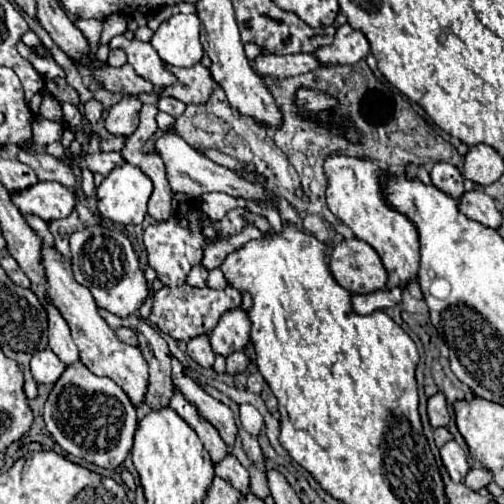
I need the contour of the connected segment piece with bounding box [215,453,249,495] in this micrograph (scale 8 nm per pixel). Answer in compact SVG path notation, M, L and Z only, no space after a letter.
M229 453L221 465L215 465L215 475L229 481L235 489L241 491L241 495L249 493L249 471L235 459L235 455Z

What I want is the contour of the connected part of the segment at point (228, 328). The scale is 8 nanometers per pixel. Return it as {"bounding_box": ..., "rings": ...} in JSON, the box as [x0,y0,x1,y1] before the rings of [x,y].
{"bounding_box":[209,309,251,357],"rings":[[[243,309],[225,313],[225,317],[221,317],[217,327],[209,335],[213,351],[223,357],[235,351],[243,351],[245,345],[249,343],[249,329],[251,329],[251,321],[249,317],[245,317]]]}

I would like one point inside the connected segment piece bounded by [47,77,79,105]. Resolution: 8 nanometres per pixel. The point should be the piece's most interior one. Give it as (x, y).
(59, 88)

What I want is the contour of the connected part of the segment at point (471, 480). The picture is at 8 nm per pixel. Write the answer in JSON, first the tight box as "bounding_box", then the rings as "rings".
{"bounding_box":[463,467,491,491],"rings":[[[483,467],[471,469],[471,471],[467,473],[467,477],[463,479],[463,483],[465,483],[469,489],[473,489],[473,491],[479,491],[481,487],[487,487],[489,481],[491,481],[491,473],[489,473],[487,469],[483,469]]]}

